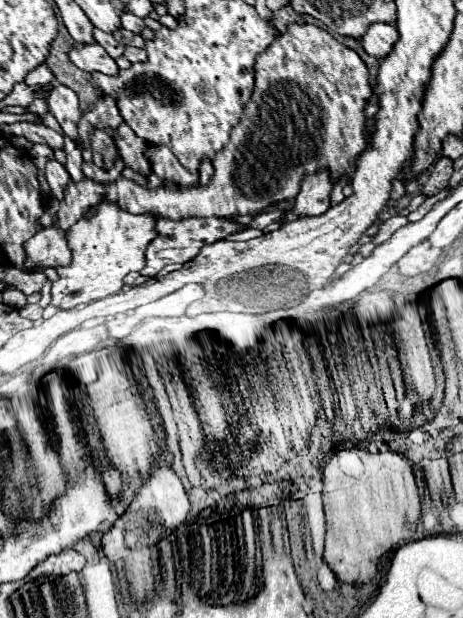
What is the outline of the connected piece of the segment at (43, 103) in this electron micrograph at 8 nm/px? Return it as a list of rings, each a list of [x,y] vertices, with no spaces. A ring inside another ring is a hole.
[[[35,98],[27,108],[25,108],[27,114],[37,114],[39,118],[43,118],[49,110],[47,110],[47,100],[45,98]]]

